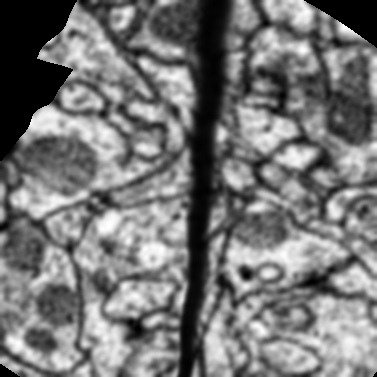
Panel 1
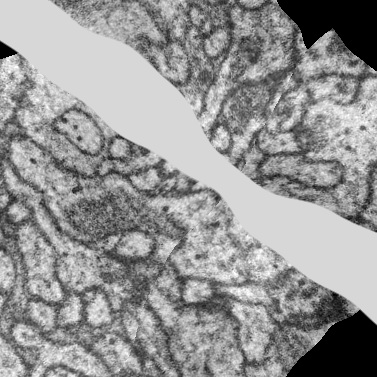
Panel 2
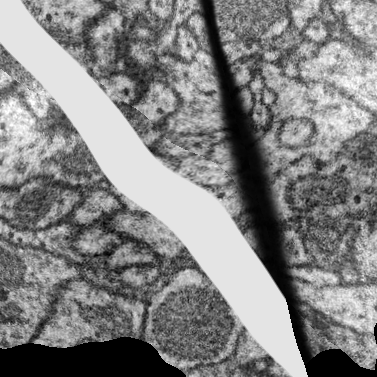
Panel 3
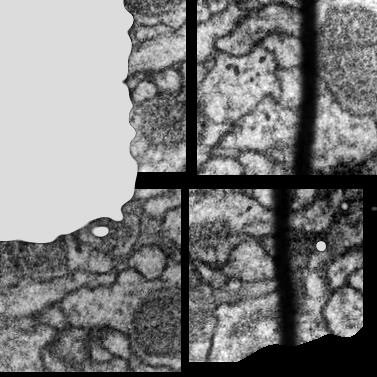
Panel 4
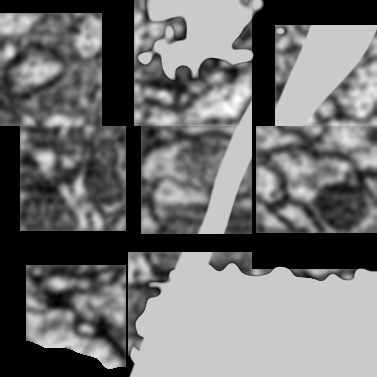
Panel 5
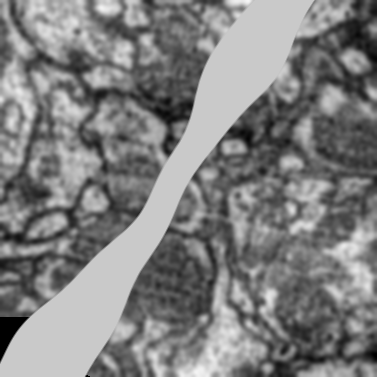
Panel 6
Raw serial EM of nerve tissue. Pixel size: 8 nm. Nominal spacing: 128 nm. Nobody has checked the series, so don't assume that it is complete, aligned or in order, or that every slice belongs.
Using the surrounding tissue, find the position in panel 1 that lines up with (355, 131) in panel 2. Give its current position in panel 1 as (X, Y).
(103, 350)

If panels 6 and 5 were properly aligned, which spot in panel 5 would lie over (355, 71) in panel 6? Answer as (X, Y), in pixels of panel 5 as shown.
(29, 18)

